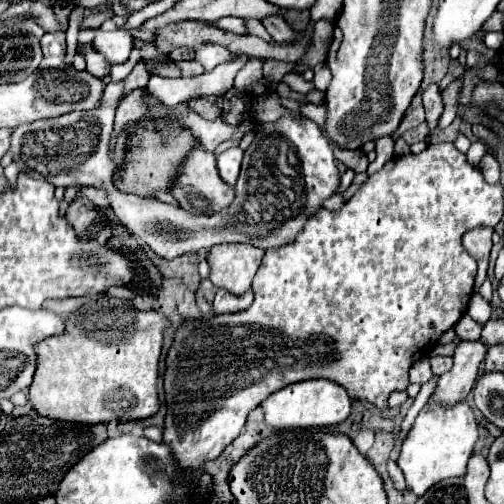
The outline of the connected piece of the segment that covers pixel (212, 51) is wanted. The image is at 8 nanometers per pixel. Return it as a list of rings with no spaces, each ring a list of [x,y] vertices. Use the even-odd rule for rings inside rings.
[[[201,44],[199,48],[195,48],[195,60],[201,62],[205,66],[205,70],[213,70],[217,64],[227,62],[229,58],[229,50],[217,44]]]

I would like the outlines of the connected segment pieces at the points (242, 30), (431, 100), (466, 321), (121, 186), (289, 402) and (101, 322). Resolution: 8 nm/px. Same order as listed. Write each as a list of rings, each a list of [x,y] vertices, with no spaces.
[[[223,18],[223,20],[217,20],[217,28],[221,30],[229,30],[233,34],[239,34],[239,36],[245,36],[247,34],[247,26],[245,26],[245,20],[243,18]]]
[[[431,84],[423,92],[423,108],[425,108],[425,116],[427,116],[427,126],[429,126],[429,130],[432,132],[437,128],[439,116],[443,112],[443,100],[441,100],[437,84]]]
[[[467,314],[455,324],[455,332],[457,332],[459,340],[479,340],[481,338],[481,330],[483,328]]]
[[[145,92],[145,100],[149,104],[149,110],[153,112],[153,118],[145,118],[143,124],[137,124],[131,130],[131,140],[127,140],[123,166],[117,168],[113,174],[113,184],[117,190],[127,194],[137,194],[137,196],[153,196],[155,192],[167,192],[171,180],[175,178],[177,166],[197,144],[195,136],[187,128],[175,124],[169,118],[167,108],[157,98]]]
[[[303,380],[273,392],[267,400],[263,400],[265,422],[273,428],[333,428],[343,422],[351,412],[351,398],[347,390],[331,380]]]
[[[103,296],[99,300],[87,300],[79,310],[71,312],[65,330],[59,336],[51,336],[39,344],[35,344],[35,354],[37,354],[37,370],[33,376],[33,382],[29,386],[29,404],[33,410],[41,416],[53,418],[53,420],[65,420],[65,422],[85,422],[85,424],[97,424],[97,422],[109,422],[109,420],[135,420],[135,418],[149,418],[159,410],[159,396],[157,396],[157,370],[159,370],[159,356],[161,356],[161,344],[163,344],[163,330],[169,326],[167,318],[161,312],[149,310],[137,310],[129,300],[121,298],[111,298]]]

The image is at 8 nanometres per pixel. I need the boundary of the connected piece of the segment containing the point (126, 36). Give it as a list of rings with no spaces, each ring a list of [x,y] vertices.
[[[127,28],[117,30],[99,30],[93,40],[93,48],[109,58],[111,64],[123,64],[127,62],[131,54],[133,38]]]

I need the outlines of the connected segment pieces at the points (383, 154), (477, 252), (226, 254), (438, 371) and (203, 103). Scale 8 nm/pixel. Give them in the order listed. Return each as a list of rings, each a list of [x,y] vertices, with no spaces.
[[[385,136],[385,138],[379,138],[377,142],[375,142],[375,151],[376,158],[375,162],[369,163],[366,173],[370,176],[371,174],[375,174],[387,160],[391,160],[393,156],[395,156],[395,152],[393,152],[393,138],[389,138],[389,136]]]
[[[477,228],[477,230],[465,232],[465,236],[463,236],[465,250],[479,264],[479,274],[475,278],[475,286],[477,288],[487,278],[487,264],[489,264],[489,250],[491,250],[491,234],[493,234],[493,228]]]
[[[219,244],[207,254],[211,266],[209,280],[223,290],[243,294],[261,266],[265,250],[251,244]]]
[[[431,356],[431,368],[435,376],[441,376],[445,372],[449,372],[453,366],[453,358],[449,356]]]
[[[203,96],[198,99],[193,99],[189,102],[189,108],[199,114],[205,120],[215,120],[219,118],[223,109],[223,100],[216,96]]]

